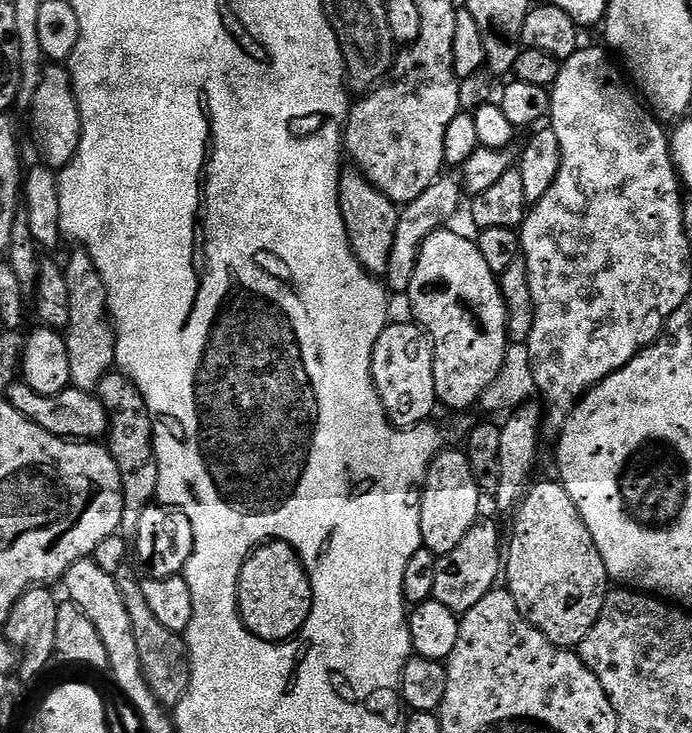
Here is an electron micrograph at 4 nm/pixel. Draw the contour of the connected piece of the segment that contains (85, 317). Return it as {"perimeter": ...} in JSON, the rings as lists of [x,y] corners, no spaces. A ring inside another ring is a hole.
{"perimeter":[[[83,250],[69,258],[63,265],[66,286],[70,290],[70,322],[66,329],[68,357],[70,358],[71,387],[95,393],[98,382],[116,363],[116,333],[108,315],[108,295],[102,274],[94,266],[90,254]]]}

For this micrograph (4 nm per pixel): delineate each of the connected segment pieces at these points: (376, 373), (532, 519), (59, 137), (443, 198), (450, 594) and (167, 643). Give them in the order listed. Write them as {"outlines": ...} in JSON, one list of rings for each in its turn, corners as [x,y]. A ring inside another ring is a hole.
{"outlines":[[[[392,322],[382,330],[378,342],[372,347],[372,384],[378,390],[384,415],[392,427],[407,430],[431,417],[428,415],[438,408],[434,354],[431,339],[419,324]]],[[[552,480],[533,483],[515,509],[512,541],[506,544],[506,587],[520,613],[551,644],[572,650],[590,634],[594,622],[598,622],[610,591],[610,577],[602,554],[598,554],[598,546],[594,546],[594,538],[590,538],[590,530],[586,530],[586,522],[582,522],[582,514],[578,514],[578,506],[574,506],[574,498],[566,494],[563,484]]],[[[64,66],[45,67],[44,77],[34,90],[32,107],[32,140],[36,148],[45,156],[47,167],[53,170],[65,168],[78,154],[82,142],[82,118],[78,110],[76,95],[72,89],[72,77]]],[[[452,174],[441,175],[439,180],[433,182],[414,202],[403,205],[400,217],[398,218],[398,230],[394,230],[394,250],[390,250],[390,266],[386,270],[383,279],[386,281],[386,288],[389,293],[407,293],[410,282],[414,278],[414,270],[418,262],[418,254],[422,250],[422,242],[430,238],[430,234],[441,231],[447,220],[456,216],[460,203],[465,203],[466,193],[461,181],[456,180]]],[[[481,518],[462,538],[462,543],[450,554],[439,557],[436,561],[438,570],[434,577],[433,600],[442,602],[446,610],[457,614],[463,614],[470,610],[470,606],[482,602],[486,594],[497,587],[499,578],[502,576],[502,540],[500,544],[500,528],[492,520]]],[[[126,566],[115,578],[124,595],[126,611],[130,614],[130,626],[134,626],[134,642],[138,642],[138,658],[142,664],[146,664],[146,666],[142,666],[142,670],[144,674],[150,674],[150,678],[144,678],[144,680],[147,684],[154,682],[152,693],[158,694],[156,701],[172,710],[177,704],[184,701],[184,695],[188,692],[192,677],[192,659],[188,657],[188,645],[181,633],[166,630],[166,626],[162,626],[162,622],[158,622],[158,618],[154,618],[154,616],[138,614],[138,612],[150,611],[150,605],[146,602],[140,589],[141,581],[136,580],[135,575],[137,576],[137,573],[131,567]],[[172,690],[174,690],[174,696],[164,696]]]]}

